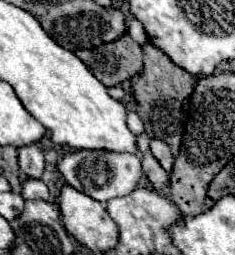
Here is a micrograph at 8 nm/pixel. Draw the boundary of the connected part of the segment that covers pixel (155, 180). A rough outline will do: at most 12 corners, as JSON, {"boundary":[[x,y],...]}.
{"boundary":[[151,152],[143,156],[149,188],[159,192],[169,176]]}

